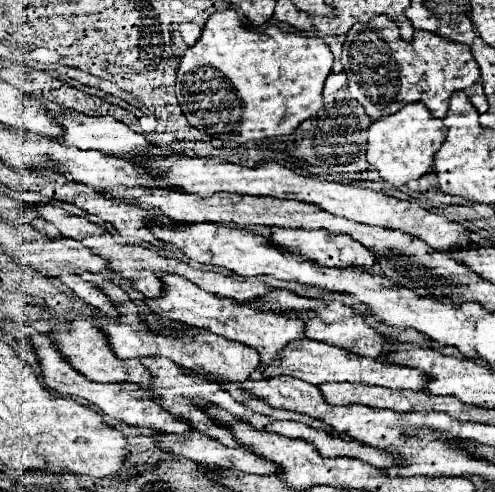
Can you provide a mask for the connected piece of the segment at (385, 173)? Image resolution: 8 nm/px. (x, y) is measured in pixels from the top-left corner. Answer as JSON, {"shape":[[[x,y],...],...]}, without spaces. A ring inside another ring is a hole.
{"shape":[[[409,103],[401,111],[377,119],[367,129],[367,161],[379,171],[381,179],[393,187],[407,185],[411,179],[419,179],[433,165],[433,153],[445,139],[443,119],[429,115],[423,103]]]}

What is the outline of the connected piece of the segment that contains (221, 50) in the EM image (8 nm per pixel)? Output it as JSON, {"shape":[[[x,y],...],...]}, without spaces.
{"shape":[[[225,9],[215,11],[207,19],[199,41],[181,57],[175,95],[187,121],[195,129],[223,141],[259,141],[277,135],[291,135],[301,121],[317,115],[323,107],[321,91],[331,67],[333,53],[321,37],[303,37],[279,27],[251,31],[241,23],[235,9]]]}

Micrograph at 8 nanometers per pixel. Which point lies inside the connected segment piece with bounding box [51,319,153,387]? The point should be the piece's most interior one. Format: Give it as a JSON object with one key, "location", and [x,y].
{"location":[83,343]}

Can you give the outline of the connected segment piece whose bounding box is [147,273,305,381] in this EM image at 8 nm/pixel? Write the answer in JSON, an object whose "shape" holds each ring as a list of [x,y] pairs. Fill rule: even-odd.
{"shape":[[[163,273],[159,277],[165,283],[165,295],[161,299],[153,299],[153,301],[149,299],[147,301],[149,309],[153,313],[159,313],[161,317],[167,317],[167,319],[173,319],[173,321],[179,321],[185,325],[209,327],[209,331],[213,331],[217,335],[223,335],[227,339],[255,347],[261,353],[261,365],[257,371],[251,373],[249,379],[252,381],[265,381],[263,367],[269,365],[279,355],[279,351],[285,349],[285,345],[305,337],[305,325],[301,319],[279,317],[269,311],[257,311],[257,309],[253,309],[245,303],[237,303],[233,299],[211,295],[211,293],[199,289],[197,285],[193,285],[191,281],[187,281],[179,275],[173,275],[173,273]]]}

